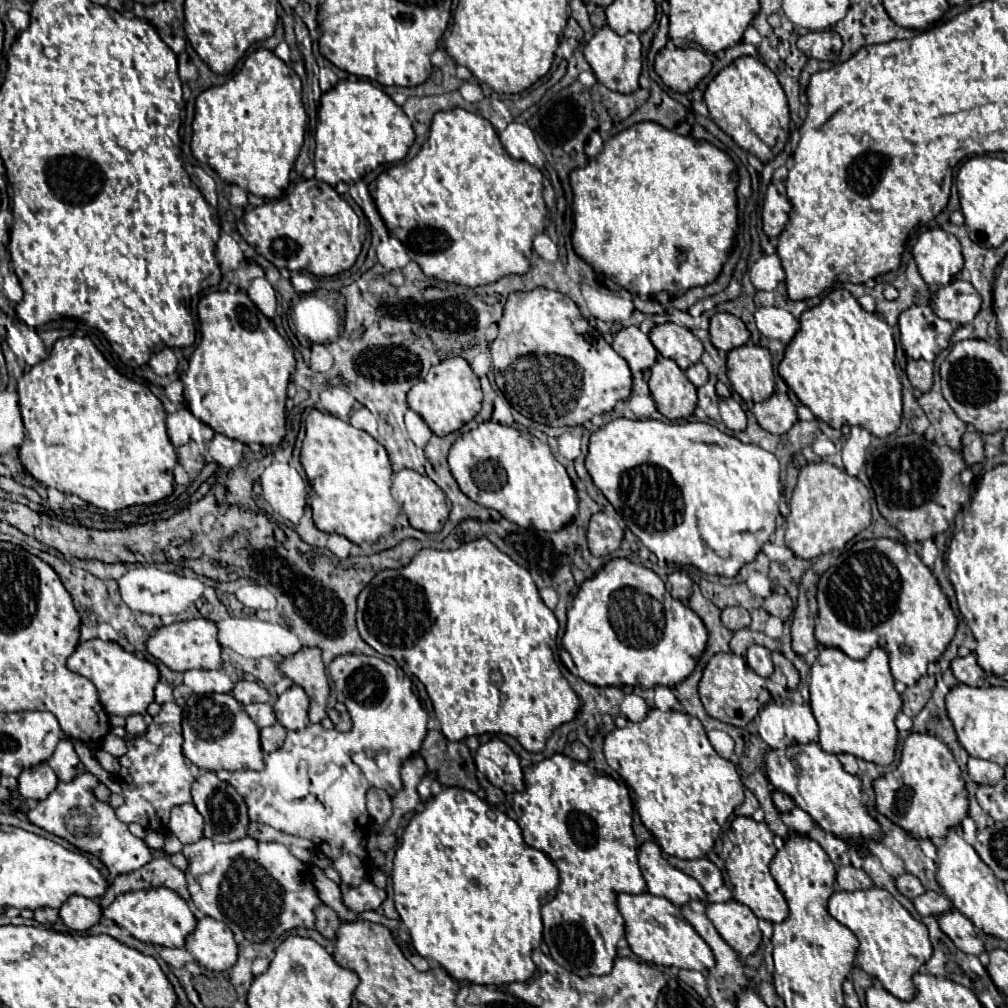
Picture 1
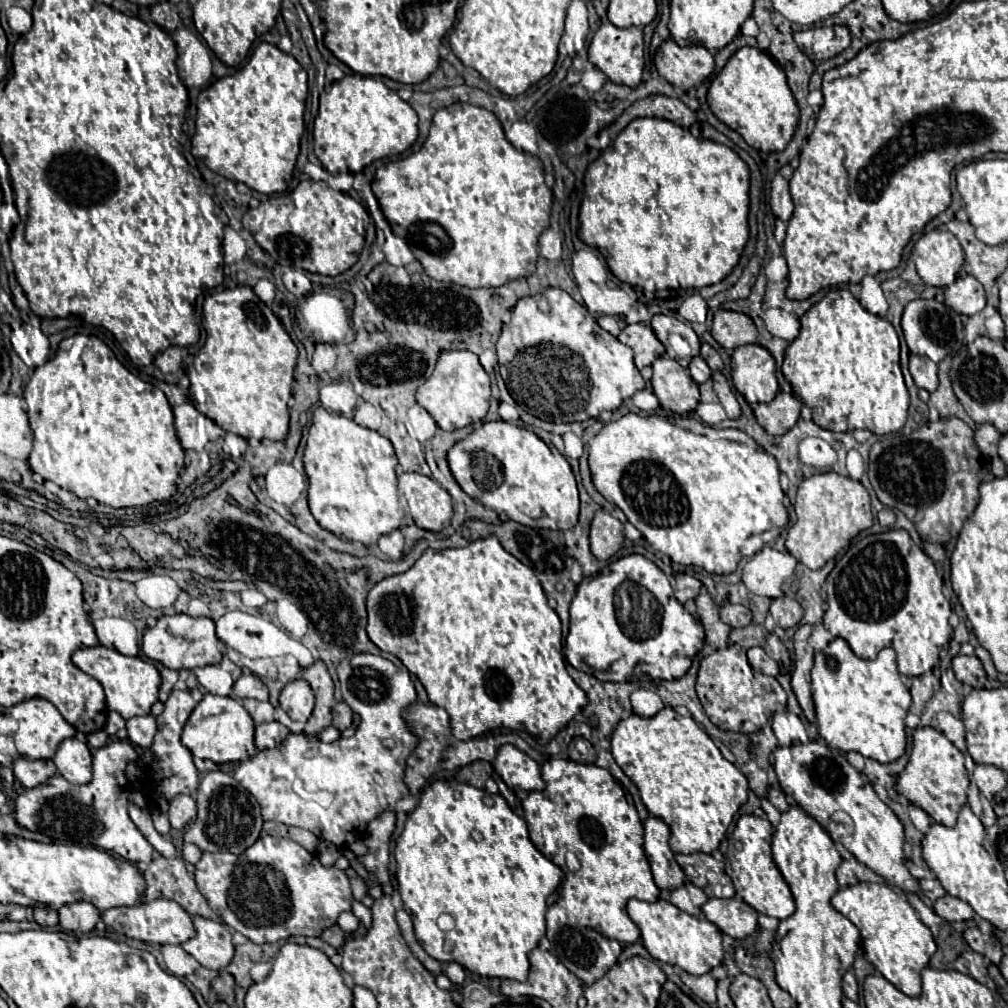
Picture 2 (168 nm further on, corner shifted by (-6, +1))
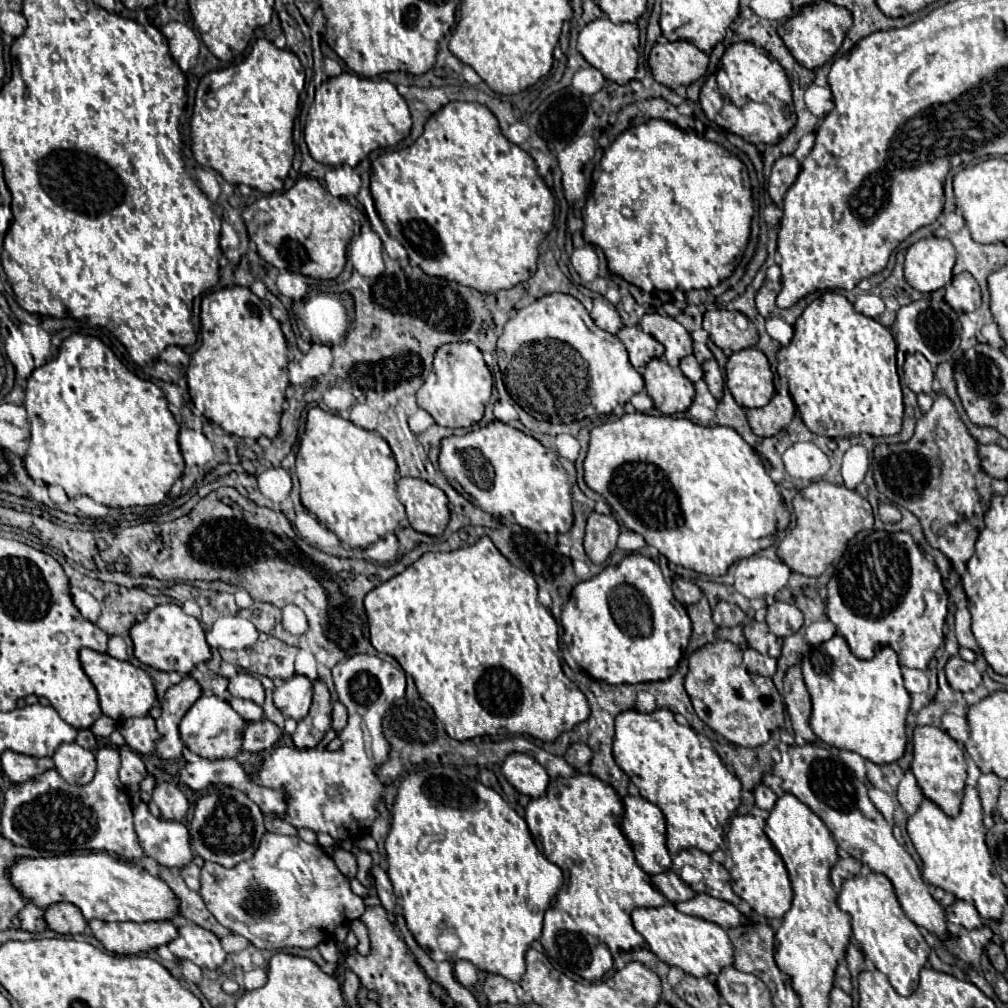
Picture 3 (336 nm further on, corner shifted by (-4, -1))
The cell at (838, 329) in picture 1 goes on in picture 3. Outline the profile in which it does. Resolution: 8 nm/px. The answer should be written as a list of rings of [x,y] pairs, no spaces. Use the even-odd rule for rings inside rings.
[[[826,292],[822,298],[814,300],[804,312],[802,316],[796,320],[794,324],[794,338],[792,342],[778,350],[776,358],[778,358],[778,366],[776,366],[776,372],[780,376],[782,382],[788,384],[788,390],[790,390],[790,396],[800,412],[800,418],[802,422],[818,436],[828,436],[828,438],[842,438],[842,436],[858,436],[858,434],[870,434],[870,436],[892,436],[892,434],[898,434],[900,428],[902,428],[903,417],[904,417],[904,403],[903,403],[903,393],[900,384],[900,379],[897,372],[896,365],[896,353],[897,346],[890,330],[886,326],[882,326],[878,320],[874,318],[868,318],[860,312],[854,310],[854,306],[842,296],[842,294],[836,294],[836,292]]]

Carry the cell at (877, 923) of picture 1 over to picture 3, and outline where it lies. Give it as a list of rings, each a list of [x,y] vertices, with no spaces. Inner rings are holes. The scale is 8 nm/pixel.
[[[870,872],[868,876],[846,878],[842,882],[838,906],[852,916],[852,936],[862,954],[888,976],[898,994],[910,996],[918,988],[918,972],[928,960],[930,946],[926,944],[918,926],[902,912],[892,882],[884,874],[876,872]]]

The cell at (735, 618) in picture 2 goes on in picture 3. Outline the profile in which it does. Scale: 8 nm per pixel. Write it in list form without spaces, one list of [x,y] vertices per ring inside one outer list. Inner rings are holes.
[[[718,602],[718,606],[712,612],[712,620],[716,626],[740,626],[744,622],[746,614],[728,602]]]

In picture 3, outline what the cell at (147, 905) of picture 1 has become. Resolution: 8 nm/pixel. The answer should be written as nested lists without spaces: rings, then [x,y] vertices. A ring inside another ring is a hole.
[[[88,920],[92,936],[114,954],[138,954],[168,944],[178,936],[176,926],[170,920],[164,922],[102,922]]]

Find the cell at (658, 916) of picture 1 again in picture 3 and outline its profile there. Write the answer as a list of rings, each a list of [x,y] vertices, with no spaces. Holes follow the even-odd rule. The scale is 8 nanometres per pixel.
[[[670,902],[660,908],[638,908],[632,912],[634,928],[646,938],[650,950],[668,966],[678,966],[692,976],[710,976],[718,974],[722,968],[732,966],[734,946],[724,928],[714,922],[686,916],[678,912]]]

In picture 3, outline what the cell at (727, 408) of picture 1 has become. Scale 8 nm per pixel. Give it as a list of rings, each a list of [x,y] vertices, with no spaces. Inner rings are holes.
[[[710,358],[710,360],[702,362],[702,370],[704,370],[704,380],[706,380],[706,384],[708,384],[708,388],[710,388],[712,396],[714,396],[716,400],[720,400],[720,398],[722,398],[724,378],[722,378],[722,372],[720,372],[720,368],[718,368],[716,360],[714,360],[714,358]]]

